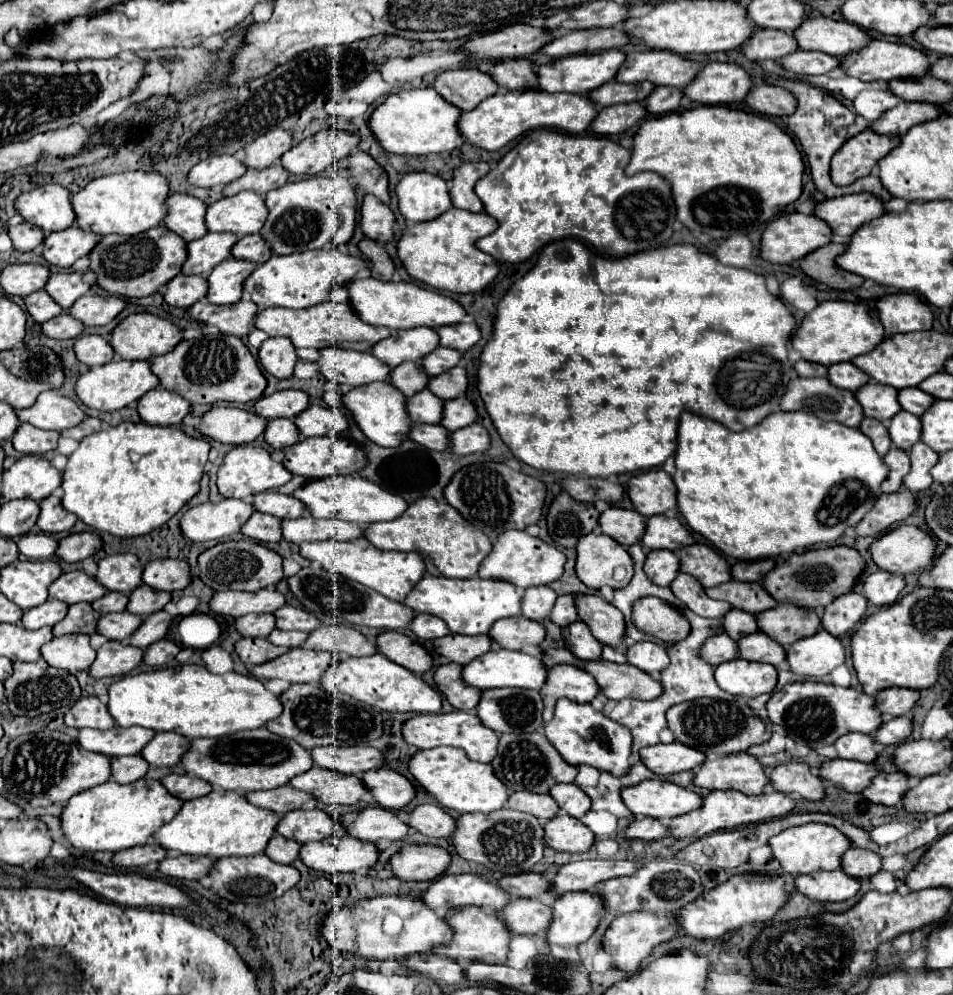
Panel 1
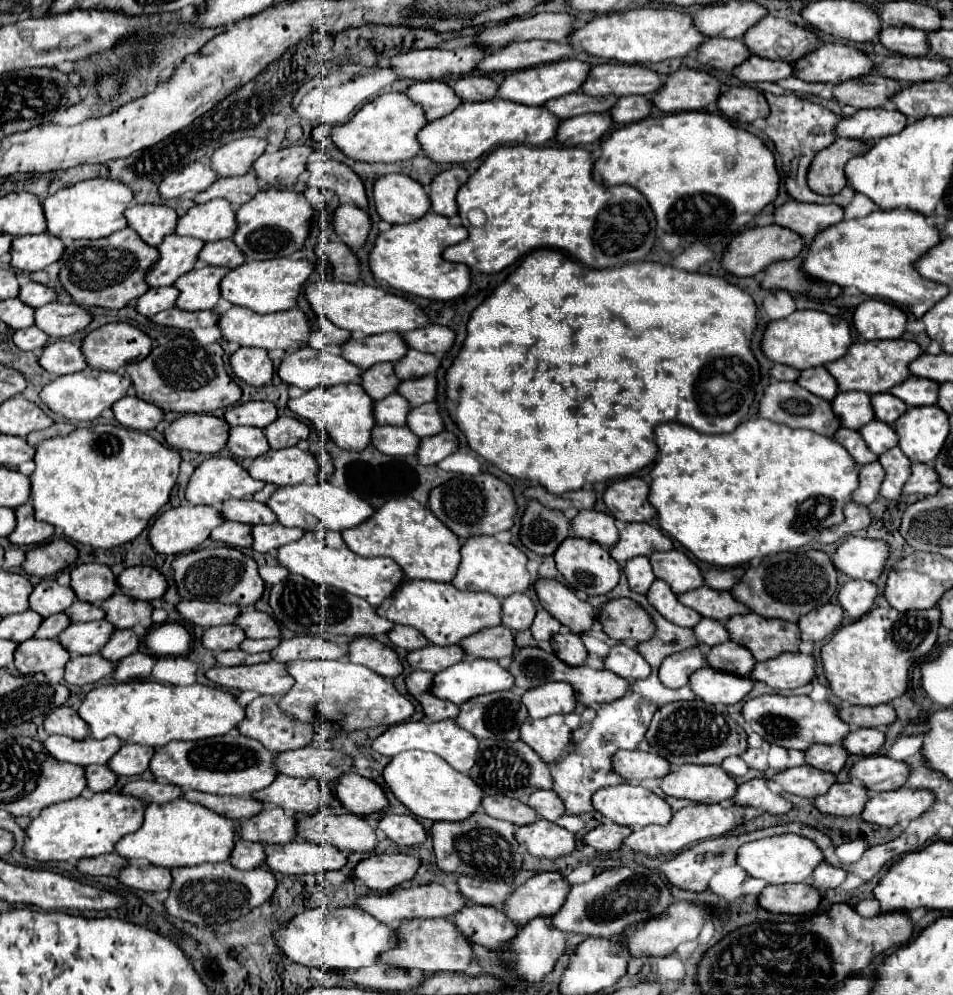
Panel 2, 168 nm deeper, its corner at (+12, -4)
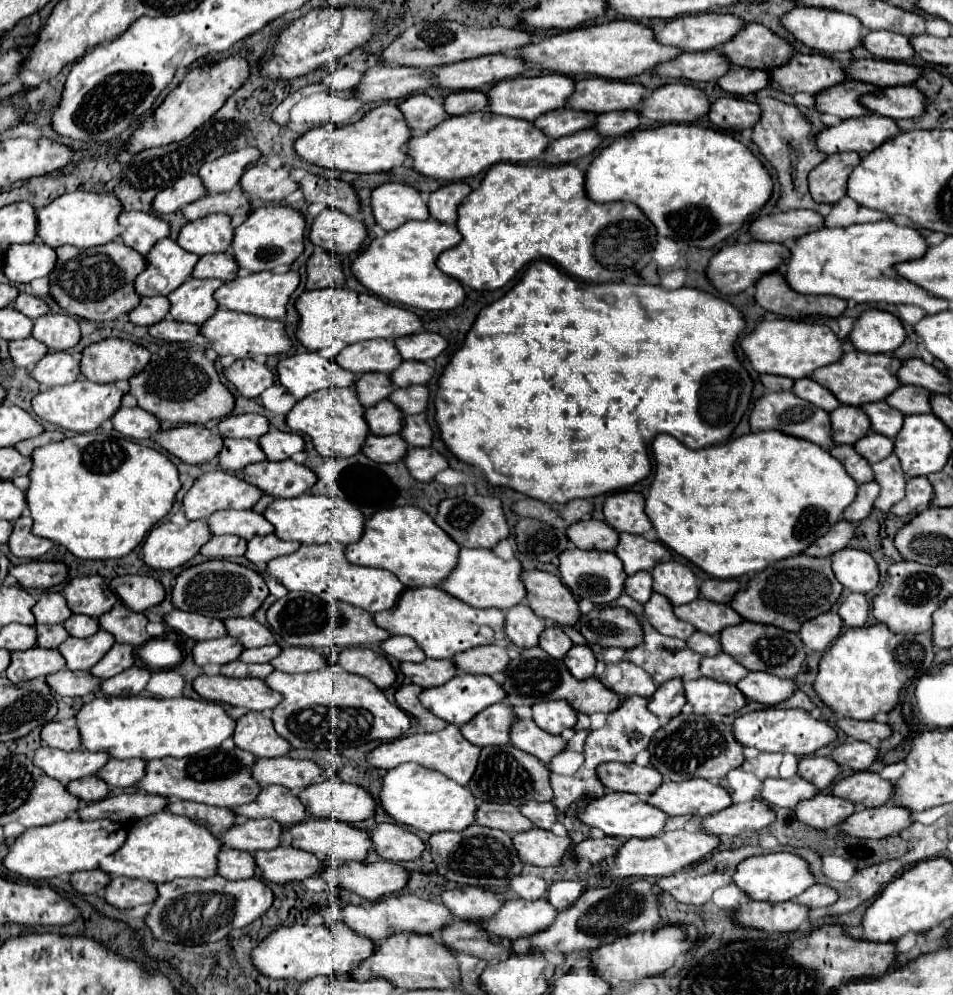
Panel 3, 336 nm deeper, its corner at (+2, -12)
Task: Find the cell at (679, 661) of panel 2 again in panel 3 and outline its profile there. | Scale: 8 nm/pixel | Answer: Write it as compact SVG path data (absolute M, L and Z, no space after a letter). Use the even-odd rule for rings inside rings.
M675 677L675 679L665 681L655 691L655 695L651 697L649 709L661 719L671 719L681 711L681 707L685 703L687 703L687 699L683 697L683 679Z

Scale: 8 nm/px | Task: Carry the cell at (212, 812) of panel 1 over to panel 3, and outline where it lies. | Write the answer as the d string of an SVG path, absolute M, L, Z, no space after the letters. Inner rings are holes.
M167 811L139 819L127 835L127 841L113 855L105 857L99 867L109 875L123 875L133 879L147 879L153 883L167 883L175 877L213 877L217 855L223 849L219 835L211 833L205 825L179 817Z

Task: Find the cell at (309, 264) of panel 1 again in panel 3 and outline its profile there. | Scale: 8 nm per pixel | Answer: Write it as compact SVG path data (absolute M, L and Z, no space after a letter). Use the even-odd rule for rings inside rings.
M259 271L259 273L249 273L243 277L237 277L229 283L225 283L223 287L219 287L215 291L215 299L221 307L233 309L233 311L241 311L241 313L249 313L255 311L251 315L257 317L267 317L267 319L285 319L287 313L287 303L291 299L291 293L297 289L301 281L301 275L297 271L287 271L287 273L273 273L273 271ZM247 309L247 311L245 311ZM257 309L265 309L265 311L257 311ZM261 313L261 315L259 315Z

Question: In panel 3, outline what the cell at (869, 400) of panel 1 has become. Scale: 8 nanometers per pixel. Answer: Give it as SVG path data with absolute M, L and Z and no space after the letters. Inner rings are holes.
M839 405L835 411L831 411L831 425L833 425L833 441L841 445L857 443L871 429L867 413L863 413L861 407L851 405Z

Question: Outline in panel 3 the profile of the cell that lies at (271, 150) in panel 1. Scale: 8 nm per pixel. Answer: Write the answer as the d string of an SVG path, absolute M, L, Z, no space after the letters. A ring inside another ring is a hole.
M245 147L233 153L227 153L211 163L205 163L199 169L199 177L209 193L225 193L239 185L239 177L243 177L245 169L253 167L261 157L257 147Z

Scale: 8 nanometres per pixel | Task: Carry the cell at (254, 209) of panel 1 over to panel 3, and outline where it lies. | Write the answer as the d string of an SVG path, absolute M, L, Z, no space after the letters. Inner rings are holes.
M213 213L211 217L203 217L199 221L187 223L177 243L195 255L207 255L207 253L221 253L227 251L233 243L235 229L231 225L231 217L227 213Z

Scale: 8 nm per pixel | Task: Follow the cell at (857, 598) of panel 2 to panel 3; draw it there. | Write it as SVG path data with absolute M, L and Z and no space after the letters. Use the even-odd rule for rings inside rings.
M849 593L841 603L839 615L847 627L863 627L869 617L869 603L863 593Z

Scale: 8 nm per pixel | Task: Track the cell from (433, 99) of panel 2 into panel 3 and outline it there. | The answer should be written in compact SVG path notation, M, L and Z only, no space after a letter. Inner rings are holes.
M417 93L417 95L407 97L399 105L399 109L403 111L403 115L415 135L427 133L429 129L433 129L435 125L443 123L449 117L449 113L443 109L443 101L435 99L427 93Z

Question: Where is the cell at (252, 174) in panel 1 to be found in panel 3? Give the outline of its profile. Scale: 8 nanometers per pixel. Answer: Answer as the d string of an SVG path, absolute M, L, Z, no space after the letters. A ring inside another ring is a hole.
M235 187L227 193L217 193L217 195L207 195L187 207L183 207L183 215L189 219L189 221L195 221L195 219L201 219L209 213L227 213L231 215L233 219L245 219L251 211L251 205L249 205L249 197L247 193L243 193L243 189Z

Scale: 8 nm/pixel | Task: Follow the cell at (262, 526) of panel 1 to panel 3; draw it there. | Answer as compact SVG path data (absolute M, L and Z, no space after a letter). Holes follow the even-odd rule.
M231 535L211 537L201 547L201 555L209 557L209 559L241 557L241 555L245 555L245 551L247 551L247 541L243 541L243 537L231 537Z

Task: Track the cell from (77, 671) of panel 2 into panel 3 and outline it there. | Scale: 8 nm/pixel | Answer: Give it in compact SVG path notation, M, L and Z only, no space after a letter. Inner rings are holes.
M71 669L57 671L47 677L49 687L55 689L61 697L83 697L93 693L97 687L101 687L101 679L87 673L71 673Z

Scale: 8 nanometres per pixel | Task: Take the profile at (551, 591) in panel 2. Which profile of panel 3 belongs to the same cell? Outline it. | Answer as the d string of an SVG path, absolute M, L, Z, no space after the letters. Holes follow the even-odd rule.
M523 571L529 607L543 619L557 625L575 625L579 621L579 605L561 579L545 571Z

